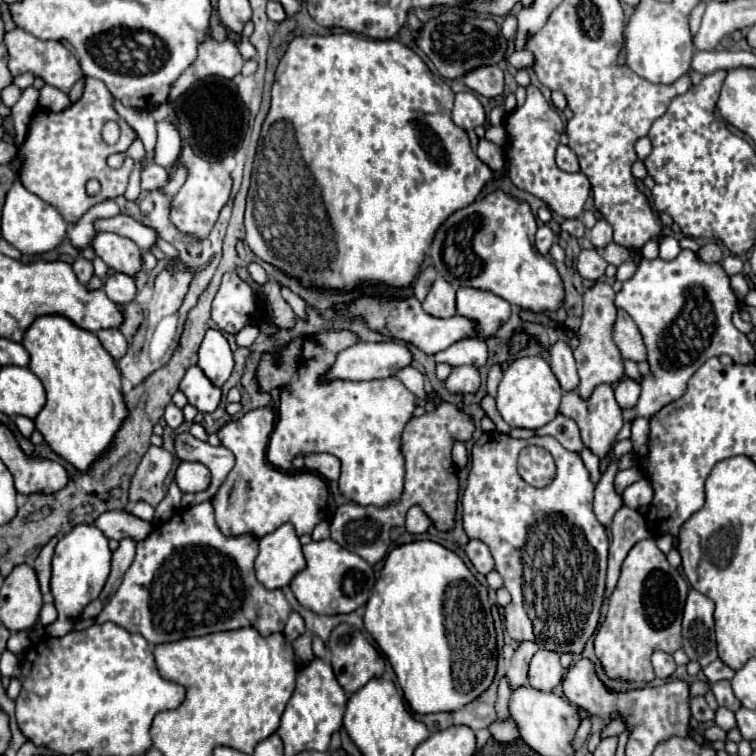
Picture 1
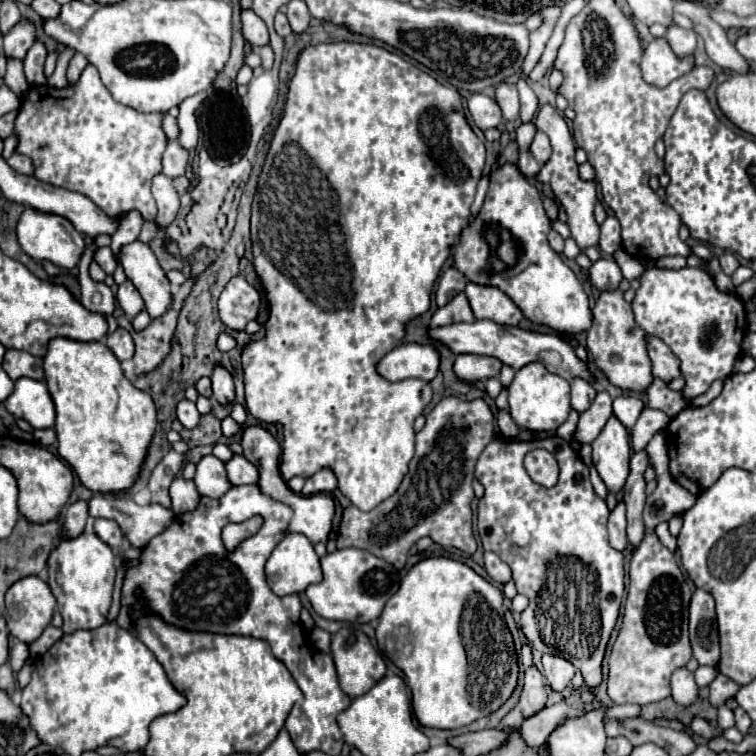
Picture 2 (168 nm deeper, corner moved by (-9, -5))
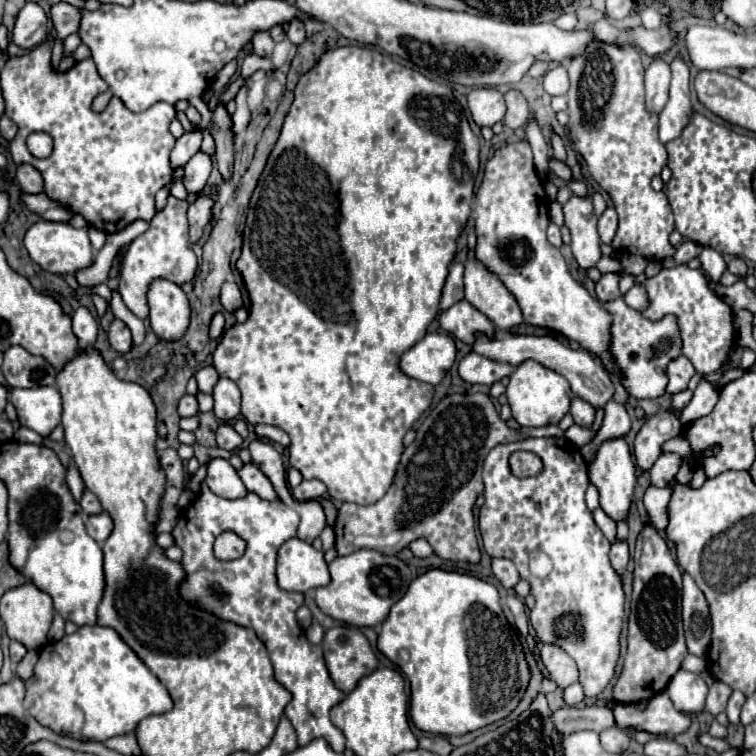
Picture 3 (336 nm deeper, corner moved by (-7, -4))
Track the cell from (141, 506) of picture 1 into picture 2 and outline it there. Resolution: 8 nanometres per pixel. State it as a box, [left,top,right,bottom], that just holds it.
[88,495,174,549]

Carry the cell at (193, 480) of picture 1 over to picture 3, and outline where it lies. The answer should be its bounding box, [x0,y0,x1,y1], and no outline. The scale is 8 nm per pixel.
[206,458,248,500]

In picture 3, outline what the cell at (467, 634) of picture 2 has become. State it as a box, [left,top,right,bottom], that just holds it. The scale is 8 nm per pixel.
[377,570,530,736]

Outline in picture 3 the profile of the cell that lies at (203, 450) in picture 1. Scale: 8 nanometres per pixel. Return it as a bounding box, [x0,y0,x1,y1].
[238,464,278,500]

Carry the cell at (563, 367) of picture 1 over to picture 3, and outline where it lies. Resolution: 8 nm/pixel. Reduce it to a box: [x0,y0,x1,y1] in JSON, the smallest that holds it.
[570,396,596,428]

